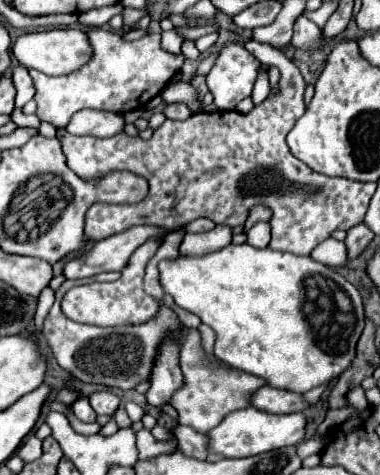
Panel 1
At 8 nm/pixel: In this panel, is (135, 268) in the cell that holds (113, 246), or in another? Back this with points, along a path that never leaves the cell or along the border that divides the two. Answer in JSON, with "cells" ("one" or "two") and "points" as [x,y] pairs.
{"cells":"two","points":[[121,271],[129,261],[131,254],[141,244],[144,244],[152,237],[164,237]]}

